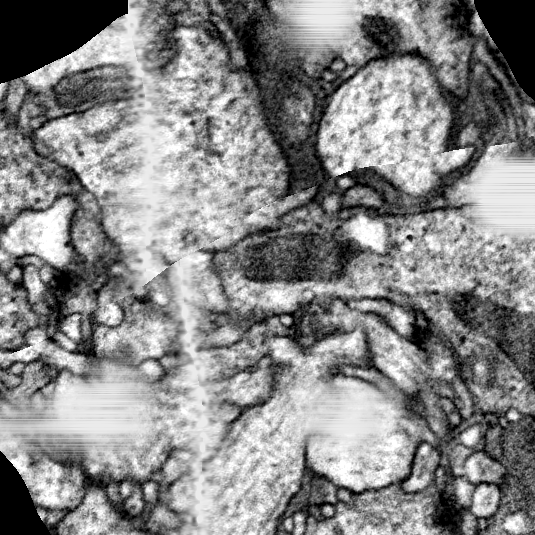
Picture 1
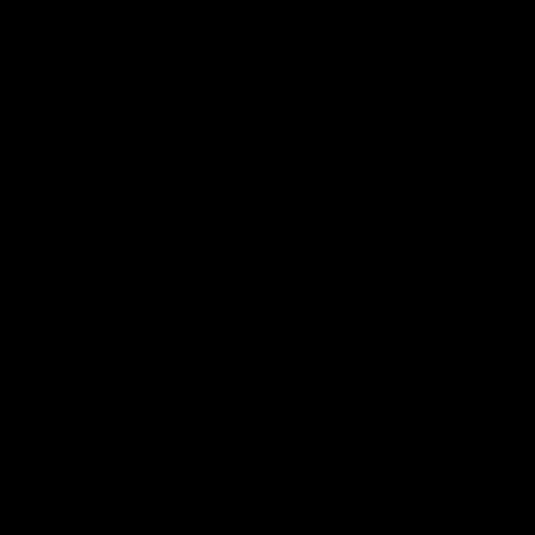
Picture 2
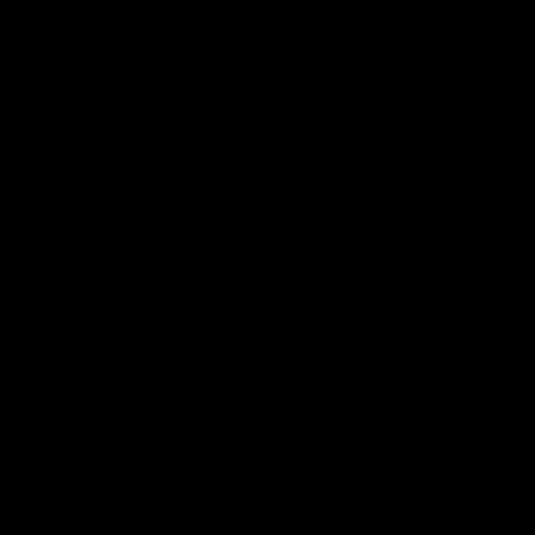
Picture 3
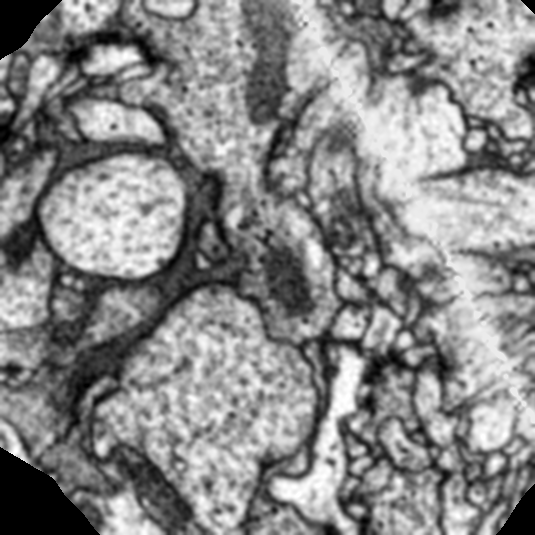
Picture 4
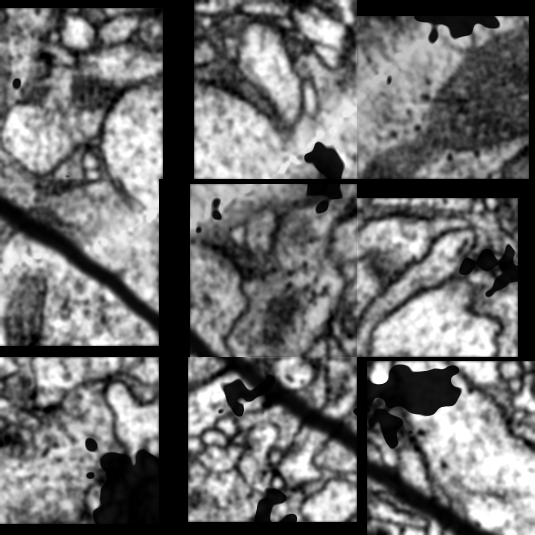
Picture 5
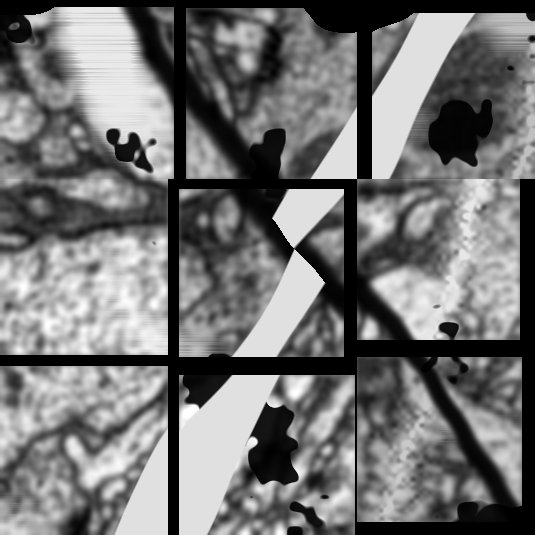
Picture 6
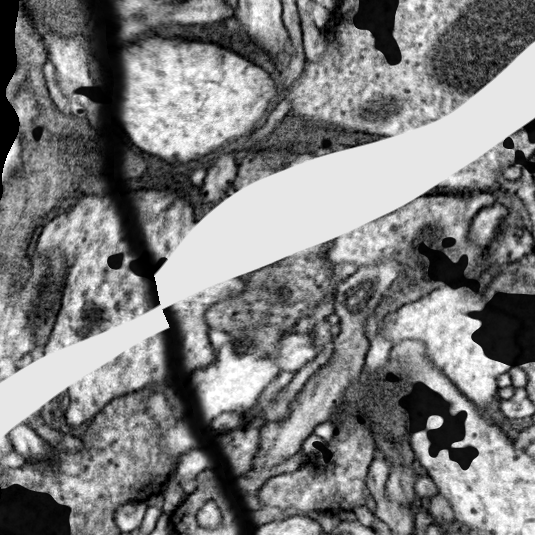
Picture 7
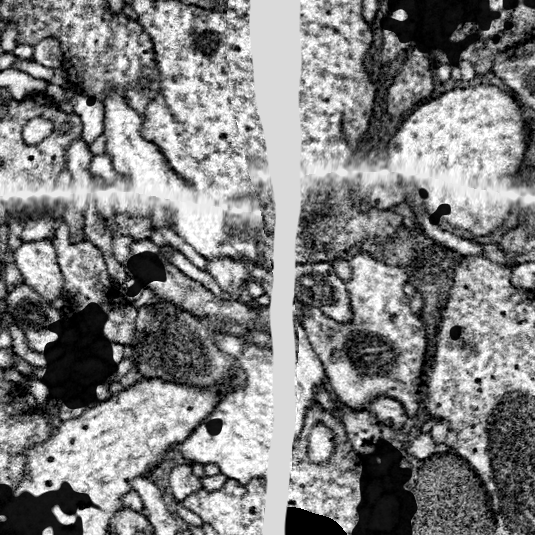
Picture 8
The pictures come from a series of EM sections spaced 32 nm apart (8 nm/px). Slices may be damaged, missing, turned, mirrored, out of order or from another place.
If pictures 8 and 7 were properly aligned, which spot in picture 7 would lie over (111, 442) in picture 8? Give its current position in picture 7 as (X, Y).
(475, 473)

